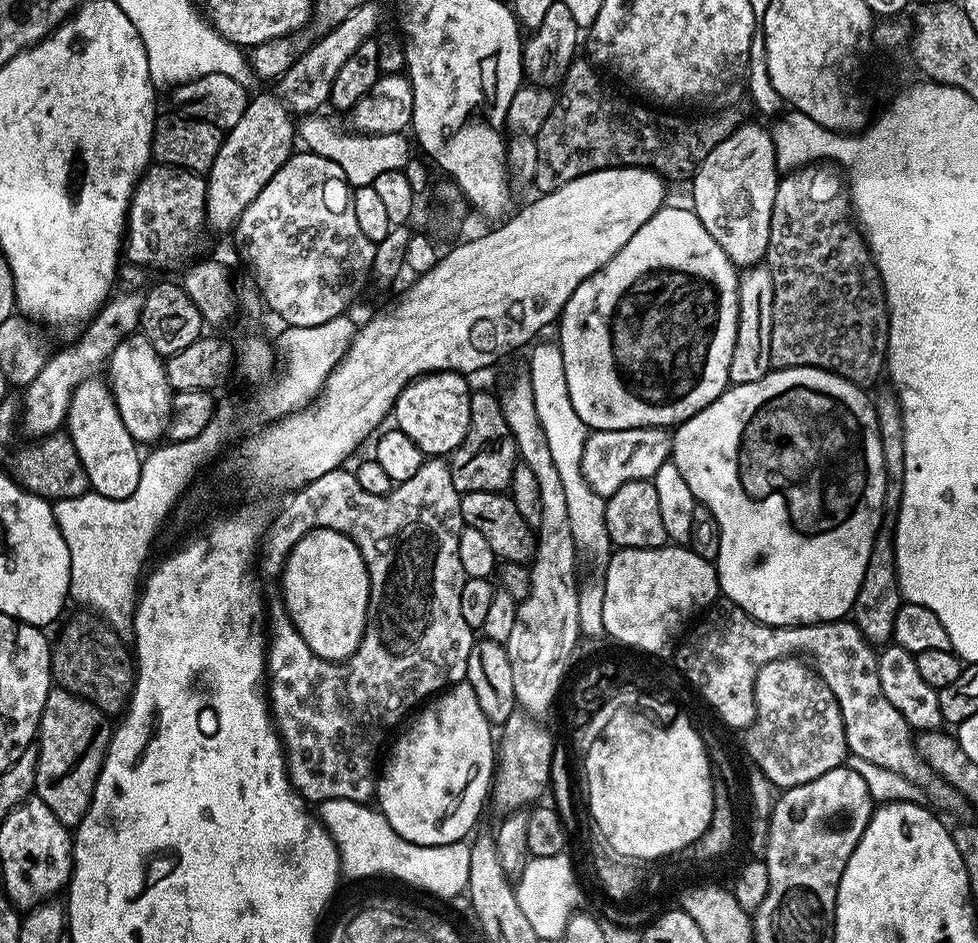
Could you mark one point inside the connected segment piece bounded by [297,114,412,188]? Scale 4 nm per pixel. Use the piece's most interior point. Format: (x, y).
(362, 157)

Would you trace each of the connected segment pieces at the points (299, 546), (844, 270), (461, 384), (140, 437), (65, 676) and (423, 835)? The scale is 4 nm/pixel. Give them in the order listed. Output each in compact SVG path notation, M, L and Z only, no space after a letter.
M316 528L292 548L280 579L285 611L312 652L332 663L352 657L364 640L371 592L369 570L357 544L333 528Z
M828 162L808 164L780 177L774 194L770 246L766 257L767 267L771 268L774 278L772 366L773 369L824 368L827 372L837 372L852 384L869 386L879 378L880 372L882 376L886 368L888 297L884 294L880 269L872 259L867 240L863 235L829 221L830 210L825 205L833 200L834 195L845 191L841 173Z
M432 372L408 384L396 399L395 427L415 442L425 457L444 458L462 446L470 430L470 398L473 389L468 388L469 377L458 372Z
M143 334L128 336L106 361L106 379L122 414L124 425L129 434L144 446L163 441L172 424L174 391L168 381L165 365L165 357L160 356L152 341Z
M82 610L63 628L52 649L52 677L61 687L91 699L110 716L125 711L136 685L136 666L123 635L95 613Z
M467 682L445 688L407 717L406 723L395 737L396 745L388 756L388 765L385 768L383 765L374 797L381 814L389 820L398 834L408 842L428 847L467 841L473 835L472 827L479 822L480 815L484 812L484 803L489 803L496 775L498 740L495 735L492 737L492 732L494 726L486 718L486 714L482 714L482 702L478 702L474 686Z

